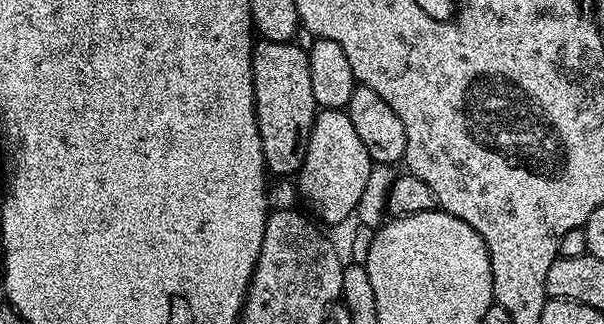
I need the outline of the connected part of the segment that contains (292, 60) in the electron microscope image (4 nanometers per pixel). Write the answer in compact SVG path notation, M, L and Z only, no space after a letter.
M257 41L252 48L252 75L256 119L258 132L262 136L267 173L272 176L296 176L303 168L311 129L318 113L314 84L310 84L307 49L295 41Z

